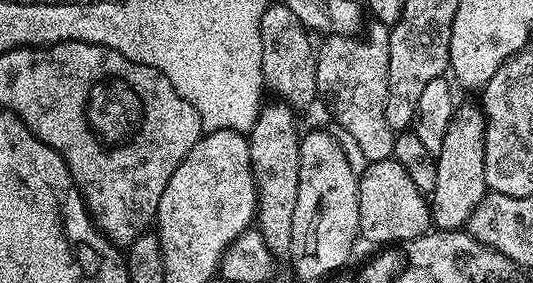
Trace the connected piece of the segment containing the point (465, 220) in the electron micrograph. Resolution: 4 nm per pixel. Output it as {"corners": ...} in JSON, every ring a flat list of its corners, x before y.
{"corners":[[459,104,452,115,452,123,448,123,448,132,444,135,444,147,436,155,436,187,429,194,430,220,433,228,438,231,462,229,469,226,472,211,487,195,486,180,484,179,484,139,486,138,486,117,477,104]]}

